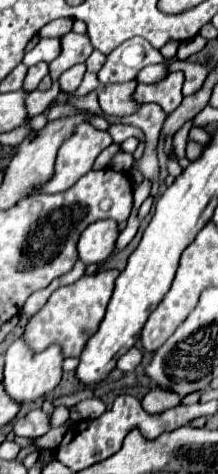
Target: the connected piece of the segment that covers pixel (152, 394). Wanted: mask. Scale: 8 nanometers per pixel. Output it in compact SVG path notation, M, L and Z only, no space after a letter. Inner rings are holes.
M153 387L145 397L143 397L143 409L149 413L159 413L169 407L175 407L181 403L181 397L175 395L173 391L165 391L161 387Z

